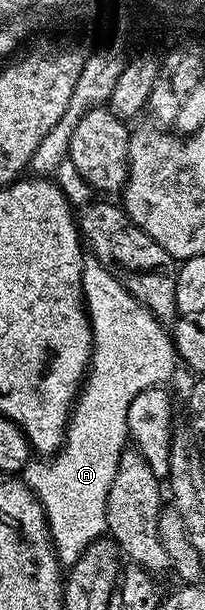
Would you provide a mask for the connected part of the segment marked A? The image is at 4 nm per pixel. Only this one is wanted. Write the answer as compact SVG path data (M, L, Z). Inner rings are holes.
M92 256L87 257L82 263L82 296L86 308L86 314L90 317L90 331L94 337L94 347L90 349L90 365L87 369L85 379L75 397L74 405L70 412L70 421L66 424L66 437L62 439L62 447L53 456L47 457L45 460L31 460L26 463L26 467L20 472L20 477L30 491L38 497L38 503L44 508L46 513L46 523L50 529L50 540L57 553L58 561L63 567L69 568L74 561L78 559L84 552L84 548L88 548L88 544L92 544L96 539L103 537L107 533L106 528L106 505L108 504L108 488L112 486L112 476L116 476L116 464L120 464L120 456L122 451L128 446L128 408L132 404L132 400L136 400L136 396L140 396L140 392L145 390L153 390L161 387L164 382L168 381L174 374L174 365L179 365L180 359L174 348L174 339L168 333L167 327L155 318L152 312L148 312L148 308L144 308L139 304L129 292L120 284L120 280L116 280L116 276L112 276L112 272L108 272L108 268L104 268L104 264L100 264Z

